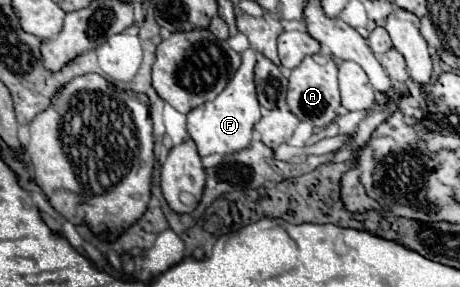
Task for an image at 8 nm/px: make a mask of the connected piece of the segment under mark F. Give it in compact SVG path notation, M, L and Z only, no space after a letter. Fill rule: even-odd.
M252 48L242 52L242 66L228 82L228 86L212 100L188 112L188 136L194 140L200 156L210 154L232 154L244 150L252 138L252 126L260 120L260 104L254 88L254 64L256 52Z

